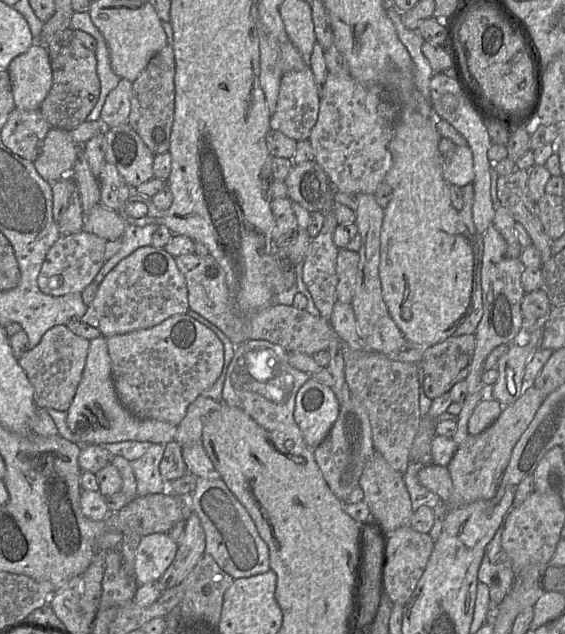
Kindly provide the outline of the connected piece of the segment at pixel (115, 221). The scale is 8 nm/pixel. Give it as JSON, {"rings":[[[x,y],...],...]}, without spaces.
{"rings":[[[101,204],[96,205],[84,216],[83,231],[92,233],[106,241],[121,239],[126,223],[114,211],[111,211]]]}

